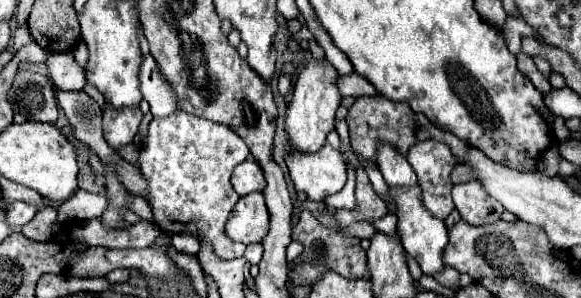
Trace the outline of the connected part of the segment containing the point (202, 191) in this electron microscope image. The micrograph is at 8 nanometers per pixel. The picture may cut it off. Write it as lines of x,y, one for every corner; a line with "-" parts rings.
183,110
165,118
153,118
147,140
139,150
139,170
147,180
147,202
153,220
165,234
191,234
213,248
219,260
233,260
245,254
245,244
229,240
225,222
239,196
229,178
233,168
245,162
249,148
225,124
197,118

